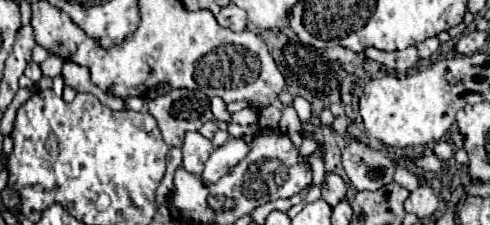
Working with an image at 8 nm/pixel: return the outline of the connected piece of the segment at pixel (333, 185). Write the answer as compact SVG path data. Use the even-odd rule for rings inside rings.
M326 173L324 177L324 183L322 183L322 199L334 207L340 199L346 197L346 183L340 175L336 173Z

